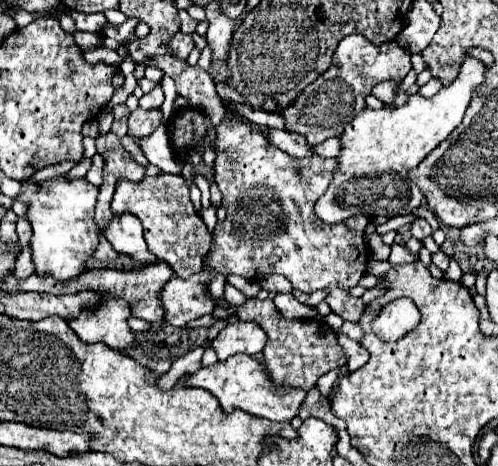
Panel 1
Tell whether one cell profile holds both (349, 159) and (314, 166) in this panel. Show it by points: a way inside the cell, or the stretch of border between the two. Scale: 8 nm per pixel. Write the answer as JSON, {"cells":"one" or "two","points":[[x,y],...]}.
{"cells":"two","points":[[337,158],[339,168],[333,177],[334,181],[314,206],[315,215],[321,221]]}

